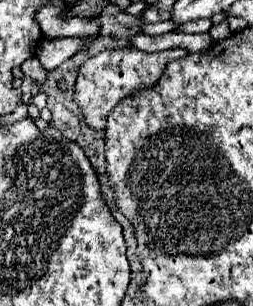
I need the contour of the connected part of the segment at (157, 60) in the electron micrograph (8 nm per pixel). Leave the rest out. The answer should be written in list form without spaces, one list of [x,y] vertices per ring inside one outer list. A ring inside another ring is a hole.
[[[133,47],[127,49],[113,49],[113,51],[101,51],[99,55],[91,57],[79,71],[79,77],[75,81],[75,103],[81,107],[85,121],[93,127],[93,129],[105,129],[105,119],[109,115],[109,111],[113,111],[113,107],[133,95],[131,91],[139,91],[141,87],[149,87],[153,85],[165,65],[167,59],[181,59],[185,57],[187,51],[185,49],[167,49],[167,51],[159,51],[159,53],[145,53]]]

